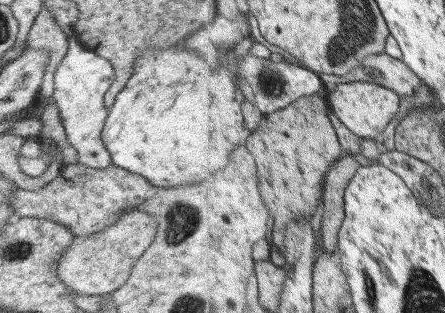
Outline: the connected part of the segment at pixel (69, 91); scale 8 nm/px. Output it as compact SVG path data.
M70 36L66 56L54 75L53 100L58 107L67 140L76 149L79 163L86 167L102 169L111 164L111 156L102 142L101 134L109 112L104 97L114 81L112 64L91 49L84 48L75 36Z

